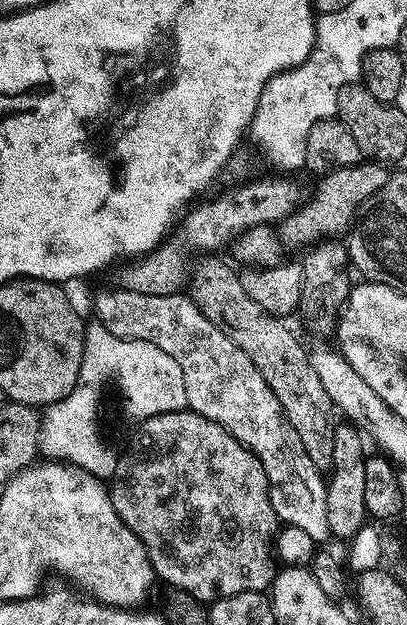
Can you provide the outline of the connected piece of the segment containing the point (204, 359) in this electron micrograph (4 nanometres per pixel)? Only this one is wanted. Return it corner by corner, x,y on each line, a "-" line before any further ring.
114,288
107,290
95,302
95,310
98,321
102,322
113,336
118,338
136,338
142,342
157,344
173,360
177,360
177,368
181,368
181,376
185,376
185,396
190,409
196,410
201,416
213,420
224,426
242,446
248,446
261,460
265,468
267,485
271,491
271,503
275,509
280,523
301,528
314,540
314,543
328,541
331,538
329,526
327,485
322,471
316,468
313,460
309,458
309,452
305,452
305,444
301,444
301,436
289,424
287,414
281,408
277,396
273,396
273,388
265,384
265,376
257,372
253,360
217,328
201,313
190,297
182,293
170,294
169,296
149,296
141,292

